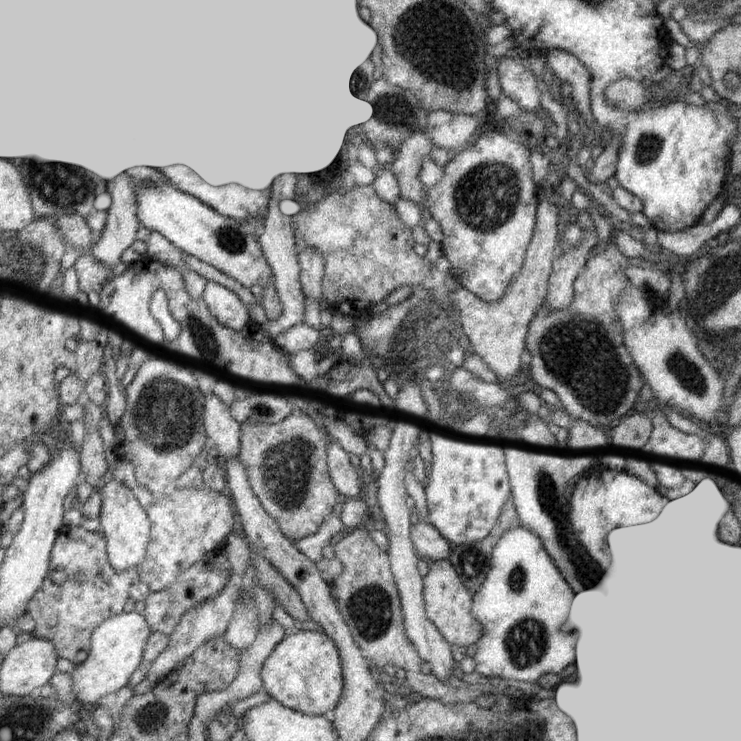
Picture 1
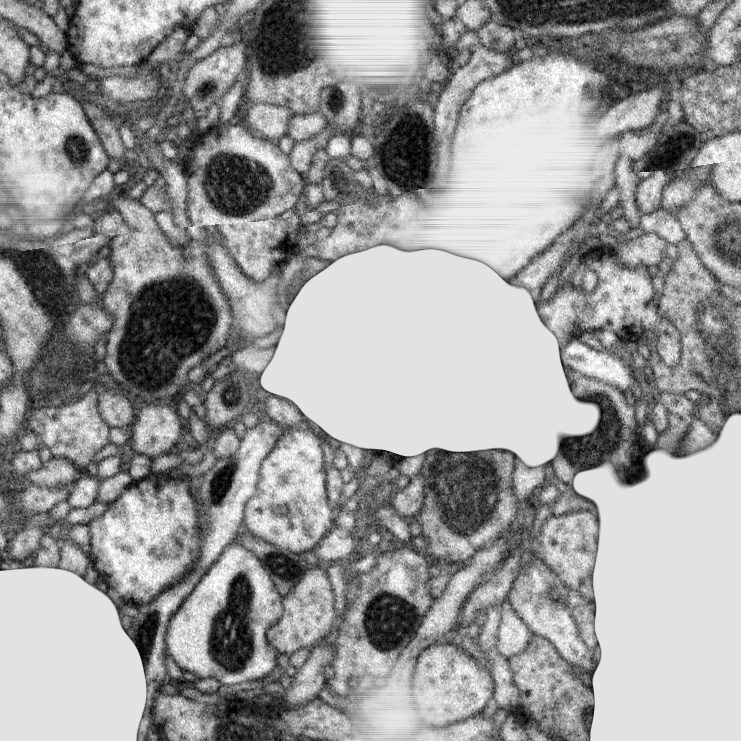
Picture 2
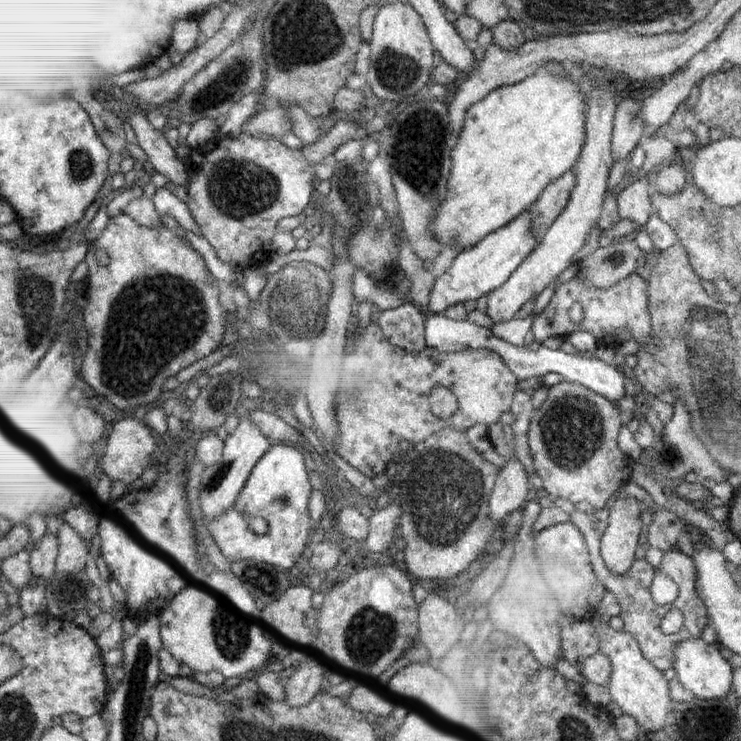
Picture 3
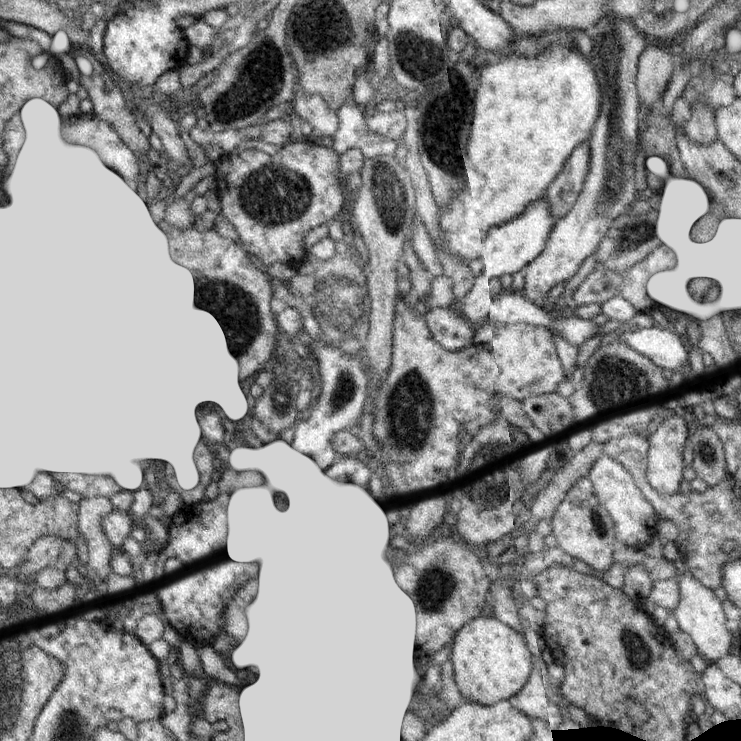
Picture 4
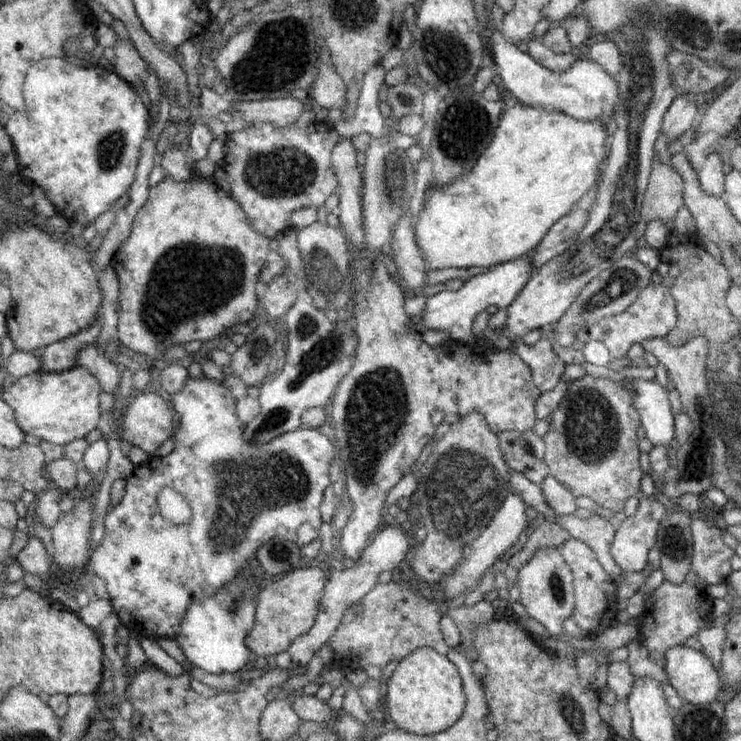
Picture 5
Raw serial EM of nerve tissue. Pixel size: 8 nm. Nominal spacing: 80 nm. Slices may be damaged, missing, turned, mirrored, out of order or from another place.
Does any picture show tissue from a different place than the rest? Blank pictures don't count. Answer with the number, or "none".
none

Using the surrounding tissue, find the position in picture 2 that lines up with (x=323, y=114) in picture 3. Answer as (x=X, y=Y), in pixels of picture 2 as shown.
(x=314, y=111)

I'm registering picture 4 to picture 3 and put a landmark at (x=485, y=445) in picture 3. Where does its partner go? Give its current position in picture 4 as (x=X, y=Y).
(x=534, y=414)

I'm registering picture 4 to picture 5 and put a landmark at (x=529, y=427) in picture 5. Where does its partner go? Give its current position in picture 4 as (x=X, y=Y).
(x=558, y=392)

